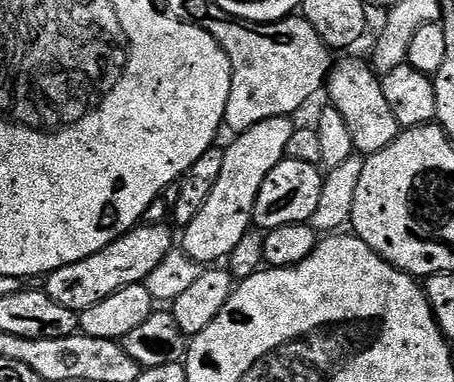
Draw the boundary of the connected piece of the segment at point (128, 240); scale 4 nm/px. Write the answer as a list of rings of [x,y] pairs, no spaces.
[[[164,222],[137,226],[110,242],[110,246],[106,246],[98,254],[49,272],[44,291],[50,298],[54,298],[54,302],[58,302],[58,306],[66,306],[77,314],[85,312],[87,308],[94,306],[94,302],[102,302],[102,298],[126,286],[145,283],[150,270],[154,270],[154,266],[158,266],[158,262],[162,262],[162,258],[166,258],[166,254],[173,251],[171,231],[173,229]]]

